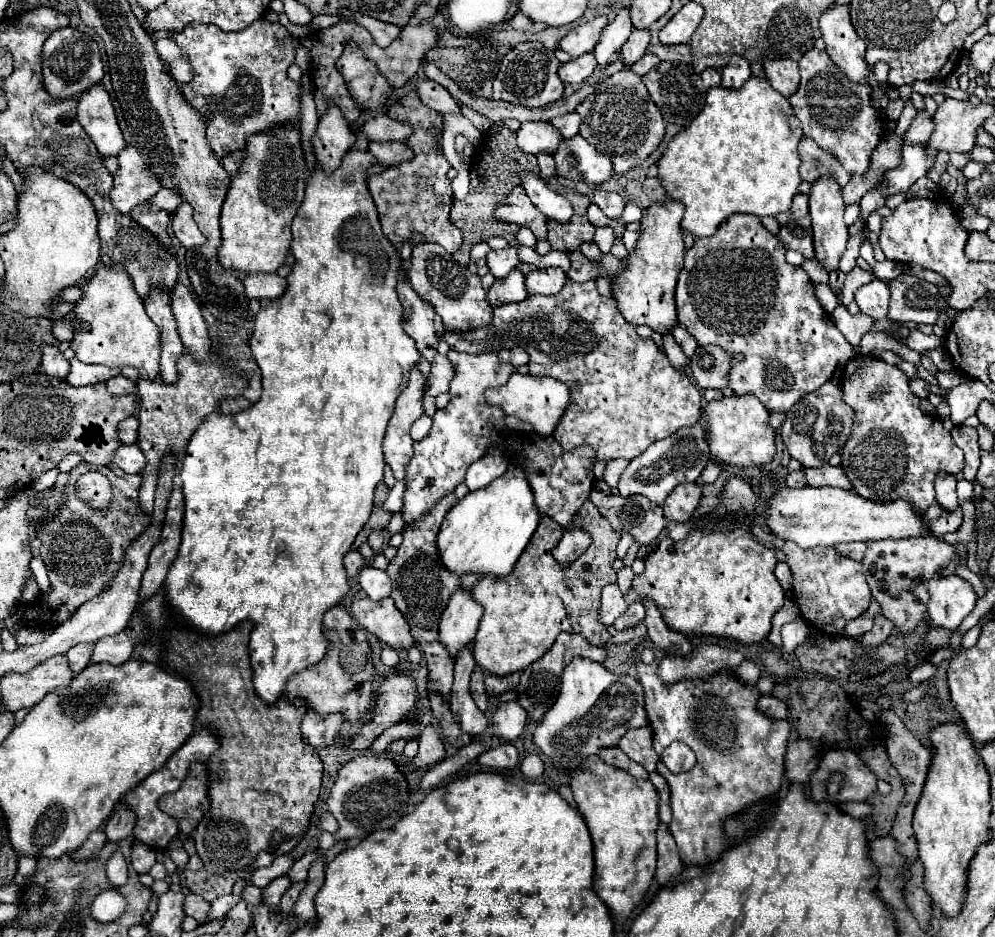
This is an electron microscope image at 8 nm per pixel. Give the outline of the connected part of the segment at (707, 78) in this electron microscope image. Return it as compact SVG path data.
M661 61L657 67L653 67L647 75L643 75L645 87L649 89L651 101L659 107L661 115L667 123L675 123L681 127L687 127L703 109L705 105L705 93L711 87L721 85L721 71L719 69L705 69L701 75L693 71L689 63L681 61Z

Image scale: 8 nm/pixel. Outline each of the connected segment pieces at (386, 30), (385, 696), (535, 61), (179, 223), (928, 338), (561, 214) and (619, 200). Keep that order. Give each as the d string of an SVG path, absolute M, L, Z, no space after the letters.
M343 9L343 11L339 13L339 17L349 19L349 21L353 21L353 23L357 23L357 25L365 27L365 29L373 35L375 43L377 43L381 49L387 49L387 47L389 47L389 43L391 43L391 41L399 35L399 31L401 31L397 25L383 23L383 21L373 19L373 17L365 17L365 15L353 13L353 11L349 11L349 9Z
M396 673L383 681L377 689L375 715L369 725L363 725L353 737L355 749L367 749L385 729L409 720L408 713L417 703L417 686L409 673Z
M531 41L519 43L501 59L499 73L493 81L493 99L525 107L545 107L563 95L563 83L557 77L559 61L555 59L553 51L543 51L539 45L541 43L531 43Z
M183 203L177 211L175 211L175 217L173 217L173 231L177 235L177 239L181 241L181 245L185 249L191 249L191 247L197 247L197 245L205 245L207 239L205 235L199 231L197 223L193 221L193 209L189 203Z
M913 329L905 343L907 343L907 347L911 347L911 349L923 353L923 351L927 351L927 349L943 347L943 345L945 345L945 339L943 339L943 337L937 337L937 335L923 335L921 331Z
M521 169L521 171L517 171L517 175L519 175L521 185L523 185L523 189L527 191L529 199L533 201L533 205L535 205L545 217L555 219L555 221L561 221L561 223L565 223L565 221L571 219L571 215L573 215L571 203L569 203L563 195L551 191L551 189L547 187L547 183L545 183L537 173L531 173L531 171Z
M595 189L593 191L593 203L597 203L601 207L601 211L609 217L609 219L619 219L621 211L625 207L625 201L621 195L605 191L605 189Z

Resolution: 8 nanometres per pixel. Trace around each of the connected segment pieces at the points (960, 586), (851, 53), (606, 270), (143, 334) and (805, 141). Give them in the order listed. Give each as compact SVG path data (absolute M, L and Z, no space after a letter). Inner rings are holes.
M957 575L933 577L933 581L929 581L929 595L927 609L933 627L957 629L977 603L971 583Z
M833 3L827 7L819 19L819 29L827 45L829 57L857 83L867 83L867 63L865 63L865 41L855 33L849 19L849 5Z
M653 201L647 209L643 209L643 233L635 245L635 251L627 257L627 263L619 263L613 253L601 255L599 267L595 267L581 251L571 253L571 269L567 273L573 281L595 279L597 275L609 277L613 275L613 297L617 299L617 307L623 317L633 325L649 325L653 331L667 333L677 317L675 317L675 285L679 273L683 269L683 233L681 233L681 217L683 217L681 201Z
M99 263L95 275L83 285L83 299L77 303L75 313L79 315L81 327L75 331L69 349L73 349L81 363L105 365L111 369L145 369L151 381L159 375L159 333L125 271Z
M803 137L799 141L799 157L801 157L799 173L803 181L815 183L821 177L833 177L841 187L845 187L847 181L851 179L851 175L841 167L841 163L809 137Z

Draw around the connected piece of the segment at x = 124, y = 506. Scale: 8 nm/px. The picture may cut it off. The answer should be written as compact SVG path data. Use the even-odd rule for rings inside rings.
M82 461L70 471L70 478L64 489L63 507L59 509L57 515L45 519L45 525L41 523L35 529L37 539L41 541L39 557L49 567L49 577L51 577L51 587L43 597L47 597L53 591L55 583L65 581L61 583L63 595L59 595L59 601L63 601L61 607L67 611L77 611L79 605L93 599L95 595L99 595L111 585L113 577L117 575L117 569L123 563L125 549L133 543L133 539L139 537L139 533L145 531L145 527L149 527L149 517L141 515L137 509L139 483L141 483L141 475L125 473L119 477L117 473L113 473L109 465L98 467ZM86 471L101 471L111 481L114 496L107 515L89 509L81 499L77 499L76 481Z

